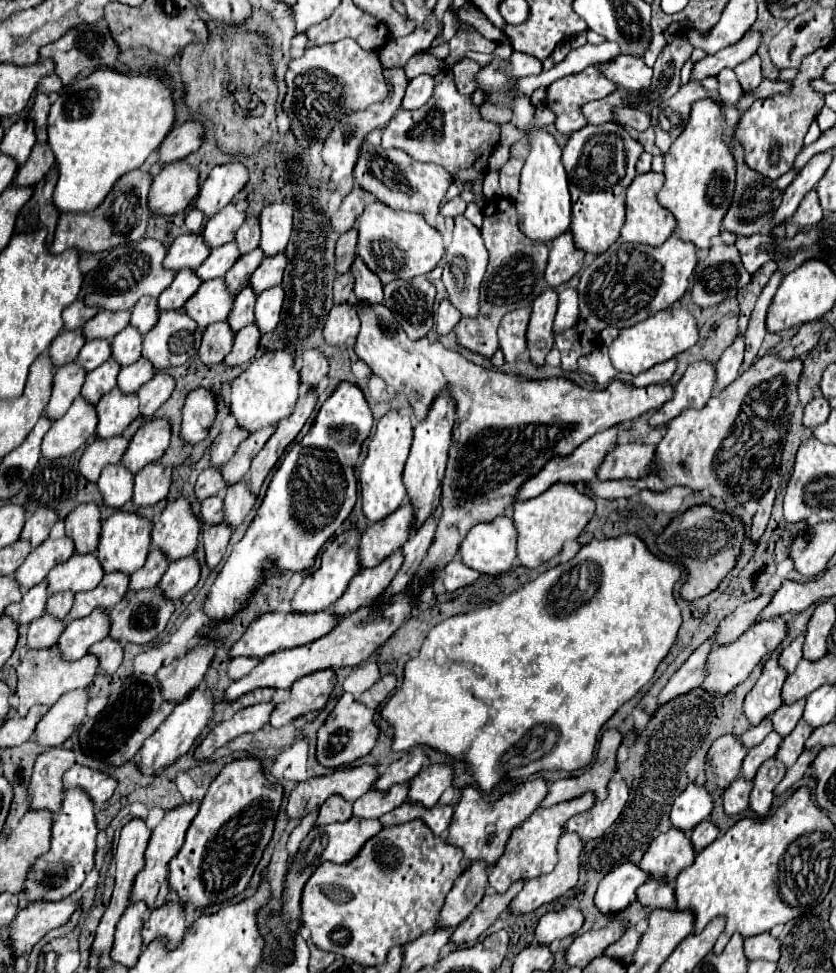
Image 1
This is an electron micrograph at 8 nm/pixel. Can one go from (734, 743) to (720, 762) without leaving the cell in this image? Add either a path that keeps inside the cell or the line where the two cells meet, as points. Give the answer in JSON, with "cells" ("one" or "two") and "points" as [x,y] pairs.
{"cells":"one","points":[[730,755]]}

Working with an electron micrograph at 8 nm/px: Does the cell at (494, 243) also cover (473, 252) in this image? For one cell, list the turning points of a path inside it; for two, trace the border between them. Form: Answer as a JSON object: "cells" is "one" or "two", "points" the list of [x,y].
{"cells":"two","points":[[462,317],[475,318],[477,317],[480,311],[480,286],[488,265],[488,253],[486,252],[485,244],[483,243],[481,230]]}

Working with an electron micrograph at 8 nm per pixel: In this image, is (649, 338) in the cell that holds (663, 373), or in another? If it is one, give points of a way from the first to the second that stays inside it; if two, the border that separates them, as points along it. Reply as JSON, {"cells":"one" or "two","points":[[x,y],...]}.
{"cells":"two","points":[[635,376],[639,375],[639,373],[642,373],[643,371],[647,371],[647,369],[651,369],[651,367],[654,367],[655,365],[676,358]]}

